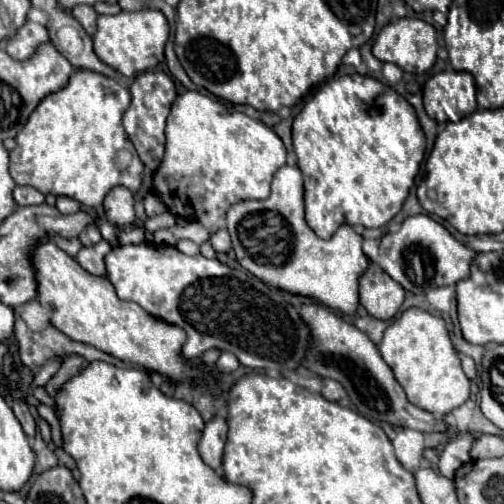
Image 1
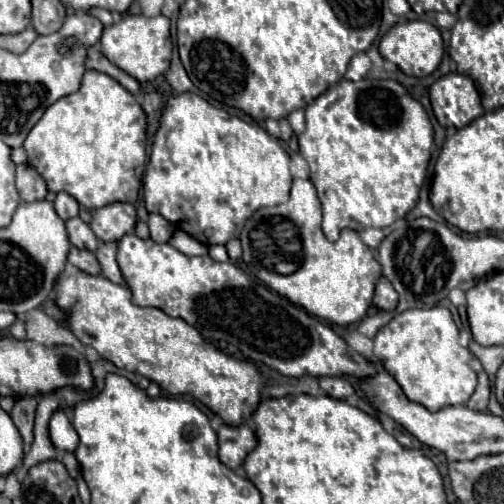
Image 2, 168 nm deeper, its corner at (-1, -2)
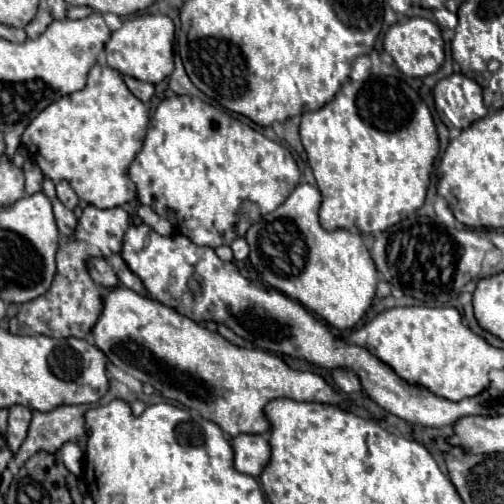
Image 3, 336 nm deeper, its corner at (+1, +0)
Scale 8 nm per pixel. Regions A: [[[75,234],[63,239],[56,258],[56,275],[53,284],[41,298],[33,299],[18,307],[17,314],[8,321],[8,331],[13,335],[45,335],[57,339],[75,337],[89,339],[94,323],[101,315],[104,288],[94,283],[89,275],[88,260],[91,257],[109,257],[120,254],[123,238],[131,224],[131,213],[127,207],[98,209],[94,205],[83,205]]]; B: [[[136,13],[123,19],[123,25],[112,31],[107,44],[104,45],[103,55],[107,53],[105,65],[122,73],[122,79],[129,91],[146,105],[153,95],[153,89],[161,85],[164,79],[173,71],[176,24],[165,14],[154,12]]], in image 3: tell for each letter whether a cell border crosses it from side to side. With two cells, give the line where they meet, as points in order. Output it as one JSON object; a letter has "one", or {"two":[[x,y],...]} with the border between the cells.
{"A":"one","B":{"two":[[122,75],[127,74],[150,82],[155,86]]}}

